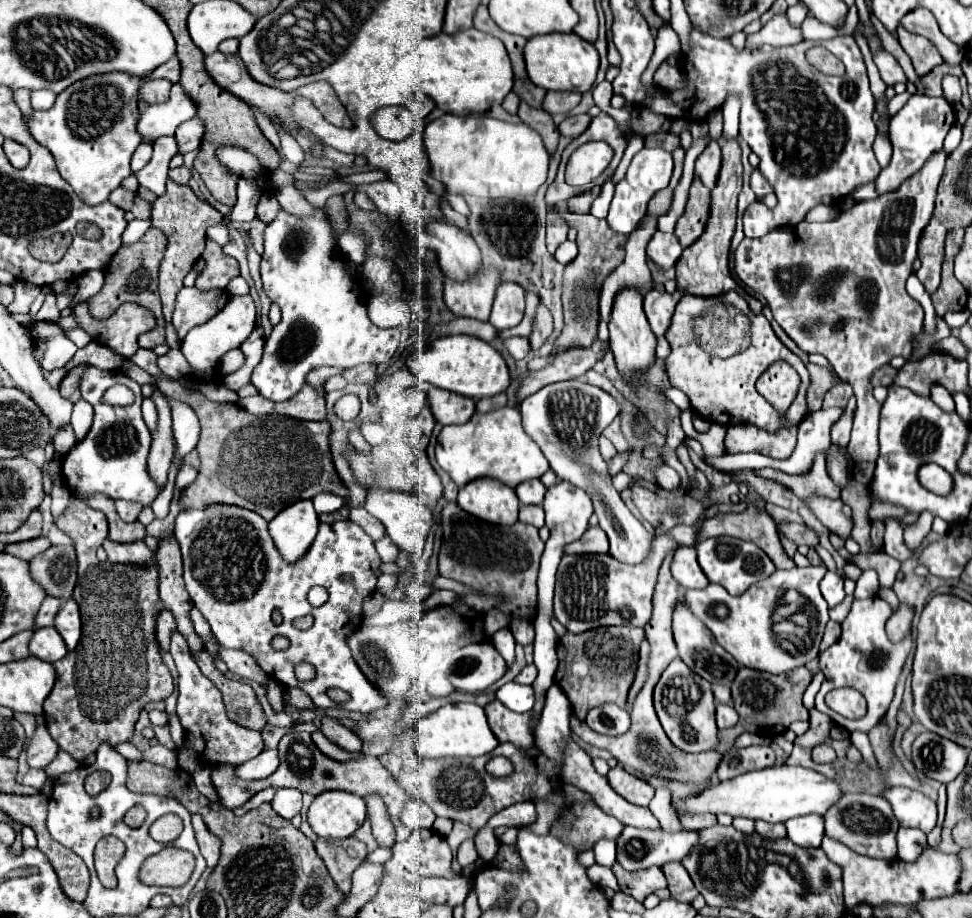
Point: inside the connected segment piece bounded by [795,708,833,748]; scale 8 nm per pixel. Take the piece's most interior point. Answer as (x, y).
(820, 723)

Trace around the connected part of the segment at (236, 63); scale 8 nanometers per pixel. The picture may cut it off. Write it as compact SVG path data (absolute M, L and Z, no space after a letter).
M217 50L215 54L211 54L211 56L205 58L205 68L207 68L209 76L211 76L221 88L225 88L227 92L231 92L231 94L235 94L237 98L245 100L247 104L259 108L263 114L267 114L267 116L271 116L271 118L283 120L283 122L289 126L291 132L297 132L297 130L299 130L299 126L289 118L289 110L287 110L289 104L291 104L291 100L293 100L293 94L285 94L285 92L281 92L281 90L277 90L277 88L271 88L271 86L265 86L265 84L255 82L255 80L247 74L247 68L243 66L243 60L241 60L237 54L223 54L223 52Z

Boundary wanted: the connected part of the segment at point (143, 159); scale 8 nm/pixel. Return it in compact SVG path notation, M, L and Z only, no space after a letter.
M141 142L137 152L131 156L131 170L133 172L141 170L149 160L151 160L151 144L149 142Z

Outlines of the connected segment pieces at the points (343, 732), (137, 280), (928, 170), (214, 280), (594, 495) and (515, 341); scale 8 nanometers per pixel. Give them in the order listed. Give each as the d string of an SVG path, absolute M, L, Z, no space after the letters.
M323 718L321 732L323 732L333 744L337 744L339 748L343 748L343 750L347 750L347 752L361 752L361 750L363 750L361 740L359 740L349 728L345 728L343 724L339 724L339 722L333 720L333 718Z
M149 228L139 242L135 242L131 246L121 246L105 268L103 288L89 300L91 314L95 318L107 318L123 302L135 302L135 304L143 304L145 308L149 308L157 318L157 326L139 336L139 346L141 348L155 348L157 344L165 344L165 326L167 326L167 322L163 318L161 298L159 298L159 292L157 292L157 270L159 270L159 264L163 260L165 248L167 248L167 238L157 228Z
M937 150L923 170L915 172L899 190L891 194L881 194L875 200L857 202L851 208L841 208L839 216L831 222L799 222L795 226L785 226L771 230L763 238L743 238L739 248L735 250L735 274L745 286L759 290L779 326L789 334L789 338L807 354L817 352L823 354L833 370L847 384L853 386L857 408L853 420L851 442L847 446L851 458L855 462L875 462L879 456L879 410L881 404L873 400L869 378L873 370L883 364L889 364L893 356L911 358L913 340L923 330L923 308L911 298L905 290L905 280L909 278L911 264L917 258L917 242L921 230L927 226L933 206L937 184L945 166L945 150Z
M207 238L203 258L207 262L205 272L201 272L195 280L199 290L221 290L225 288L235 276L239 276L239 262L223 252L223 248Z
M581 380L555 382L539 392L527 396L521 406L523 428L525 432L543 448L549 448L549 464L559 480L567 480L579 488L583 488L591 500L595 514L599 516L599 526L609 536L609 554L619 562L637 564L641 562L649 548L653 536L641 526L641 522L631 514L631 510L621 500L619 492L613 488L607 472L607 464L597 450L597 438L603 428L613 422L613 418L621 412L621 404L605 390L585 384Z
M519 336L507 338L507 340L503 340L503 344L505 344L505 348L509 350L509 354L511 354L515 360L523 360L523 358L529 354L529 350L531 350L529 340L527 340L527 338L519 338Z

